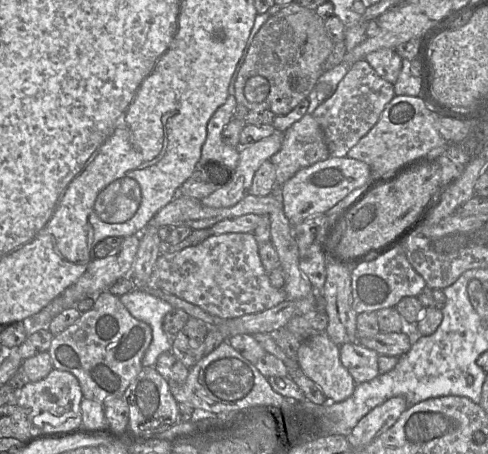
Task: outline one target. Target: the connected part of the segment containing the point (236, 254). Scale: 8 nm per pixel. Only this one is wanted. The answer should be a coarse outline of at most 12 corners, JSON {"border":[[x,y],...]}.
{"border":[[253,233],[160,254],[148,286],[224,319],[286,300]]}

